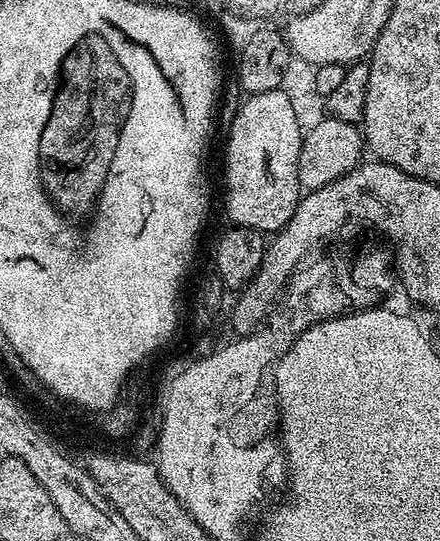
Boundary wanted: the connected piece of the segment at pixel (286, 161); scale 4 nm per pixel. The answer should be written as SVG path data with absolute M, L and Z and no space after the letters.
M281 89L252 94L242 100L244 102L240 104L239 111L231 118L231 131L225 135L225 141L233 147L230 152L233 157L227 161L227 169L230 172L230 221L234 225L247 222L254 229L265 228L271 233L285 228L285 224L289 224L289 220L295 215L301 197L299 153L305 131L298 126L293 107Z

